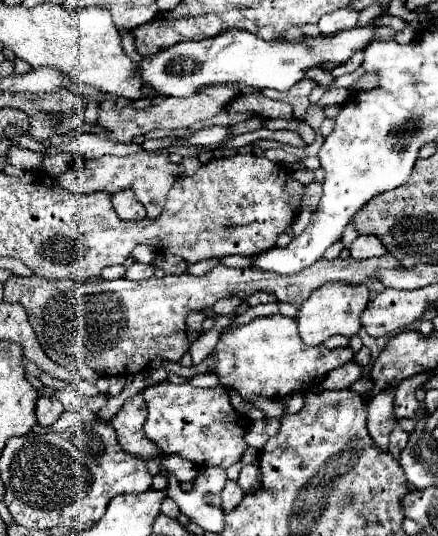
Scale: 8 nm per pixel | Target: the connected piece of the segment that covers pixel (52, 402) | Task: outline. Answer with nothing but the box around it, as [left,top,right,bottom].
[37,396,65,426]

